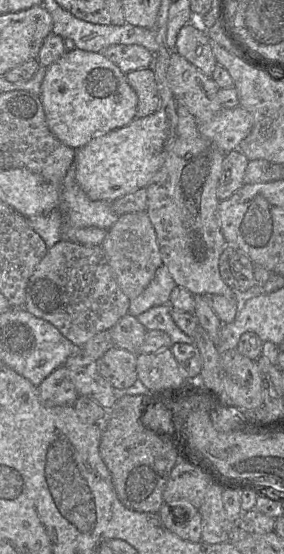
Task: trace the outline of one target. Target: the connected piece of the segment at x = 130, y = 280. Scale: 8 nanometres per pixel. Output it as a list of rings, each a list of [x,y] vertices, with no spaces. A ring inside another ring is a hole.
[[[145,211],[120,215],[108,229],[100,245],[118,286],[130,300],[144,291],[152,281],[156,270],[162,265],[155,230]]]

